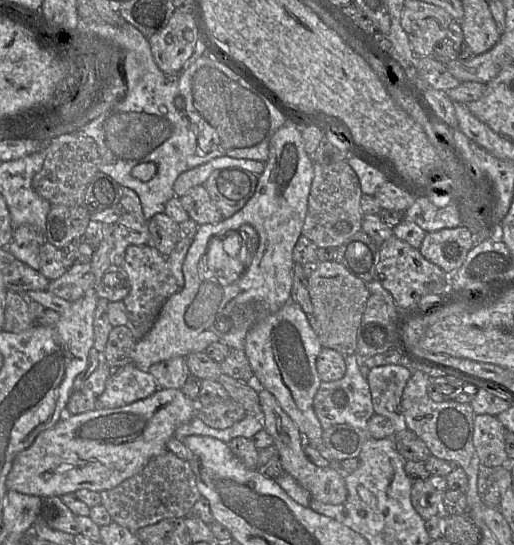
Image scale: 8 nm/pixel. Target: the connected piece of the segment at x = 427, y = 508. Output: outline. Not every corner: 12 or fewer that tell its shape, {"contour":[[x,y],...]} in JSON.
{"contour":[[443,476],[413,482],[412,505],[424,520],[443,514]]}

